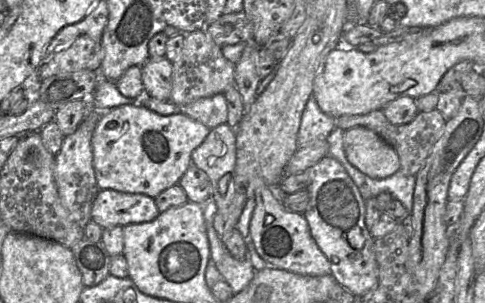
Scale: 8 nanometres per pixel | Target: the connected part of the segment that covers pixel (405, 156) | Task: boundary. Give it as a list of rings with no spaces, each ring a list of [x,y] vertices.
[[[435,108],[431,111],[419,112],[407,124],[394,125],[386,118],[382,110],[373,110],[366,114],[339,116],[336,118],[336,127],[345,131],[354,127],[371,129],[395,149],[400,159],[400,171],[416,176],[424,166],[433,146],[443,133],[446,121],[441,112]]]

